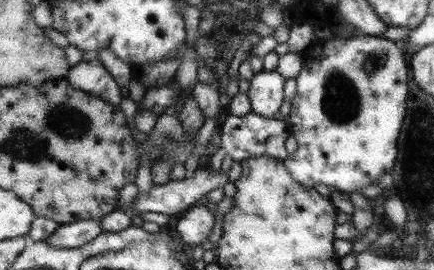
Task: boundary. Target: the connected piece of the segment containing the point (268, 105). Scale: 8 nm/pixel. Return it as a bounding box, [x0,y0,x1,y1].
[247,68,286,118]

